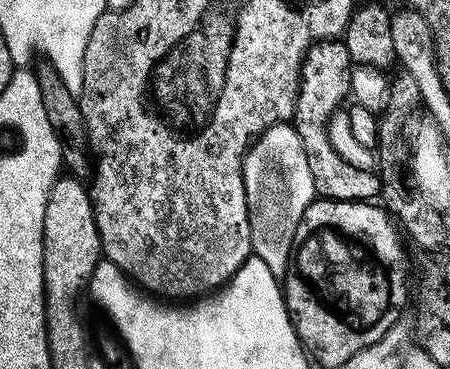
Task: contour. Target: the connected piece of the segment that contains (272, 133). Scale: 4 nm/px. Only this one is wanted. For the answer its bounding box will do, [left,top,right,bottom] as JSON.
[242,123,316,278]

